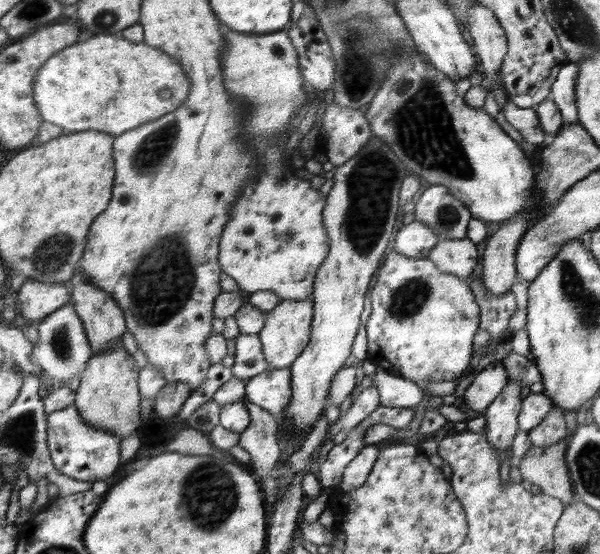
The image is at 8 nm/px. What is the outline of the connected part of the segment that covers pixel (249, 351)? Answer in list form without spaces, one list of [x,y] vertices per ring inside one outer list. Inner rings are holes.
[[[258,334],[236,337],[235,362],[231,372],[235,378],[247,381],[251,377],[272,369],[267,362]]]

